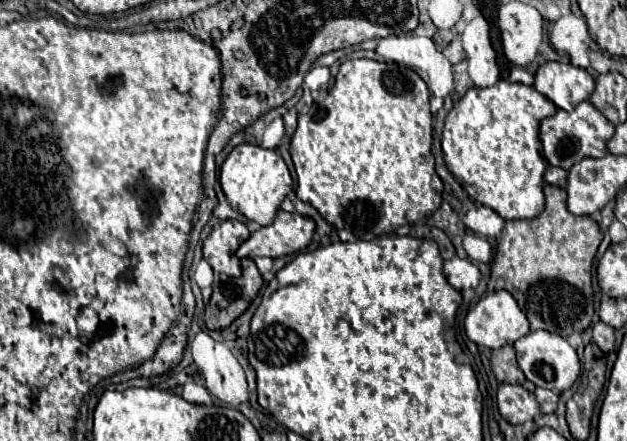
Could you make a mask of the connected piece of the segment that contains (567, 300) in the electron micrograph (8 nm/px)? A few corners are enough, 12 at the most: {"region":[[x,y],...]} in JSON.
{"region":[[545,185],[507,221],[491,279],[531,323],[569,337],[593,319],[599,225]]}

